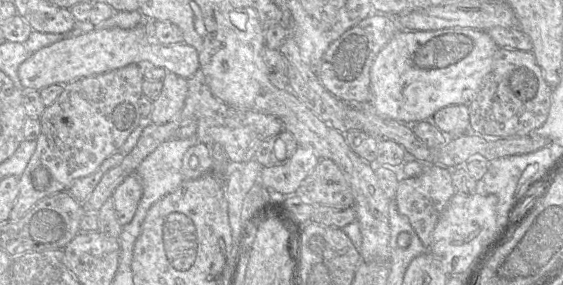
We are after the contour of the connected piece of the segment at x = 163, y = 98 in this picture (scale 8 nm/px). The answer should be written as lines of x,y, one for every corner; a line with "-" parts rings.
167,72
159,98
153,102
152,123
161,125
172,120
183,108
188,92
188,79

